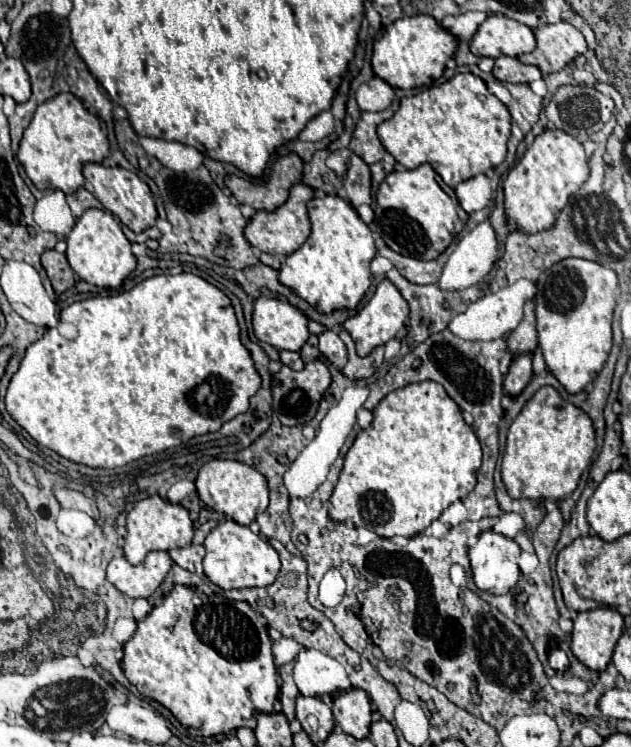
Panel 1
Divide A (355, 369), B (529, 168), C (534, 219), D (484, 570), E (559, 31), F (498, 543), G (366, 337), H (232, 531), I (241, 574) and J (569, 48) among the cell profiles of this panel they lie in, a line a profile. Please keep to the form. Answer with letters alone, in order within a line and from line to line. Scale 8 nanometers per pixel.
A
B C
D F
E J
G
H I

